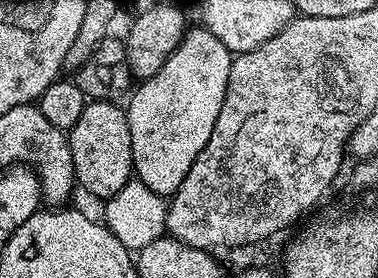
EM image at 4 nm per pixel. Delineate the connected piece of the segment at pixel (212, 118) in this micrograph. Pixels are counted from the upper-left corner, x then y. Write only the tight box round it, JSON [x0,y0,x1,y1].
[126,27,234,199]

